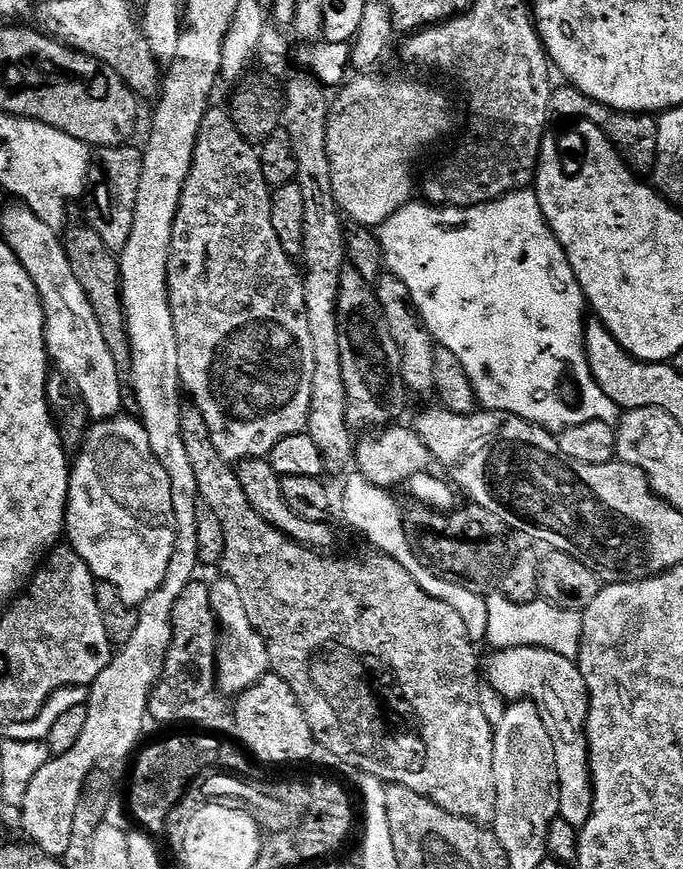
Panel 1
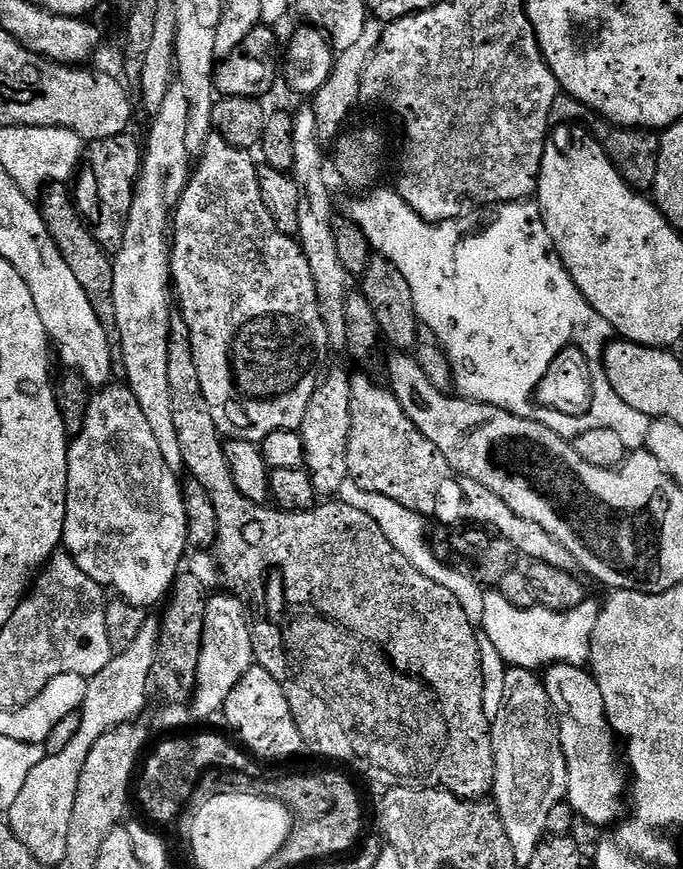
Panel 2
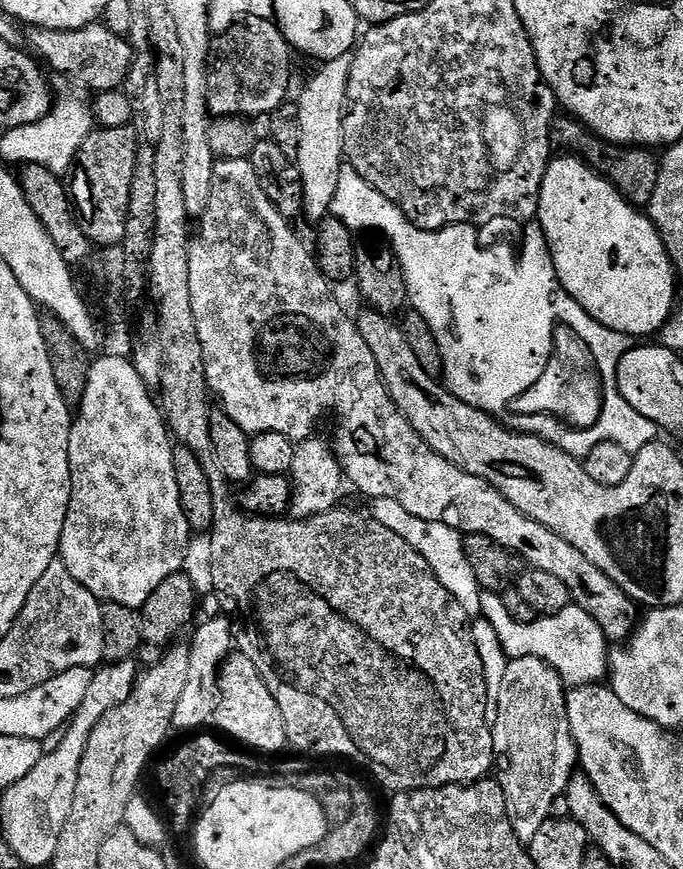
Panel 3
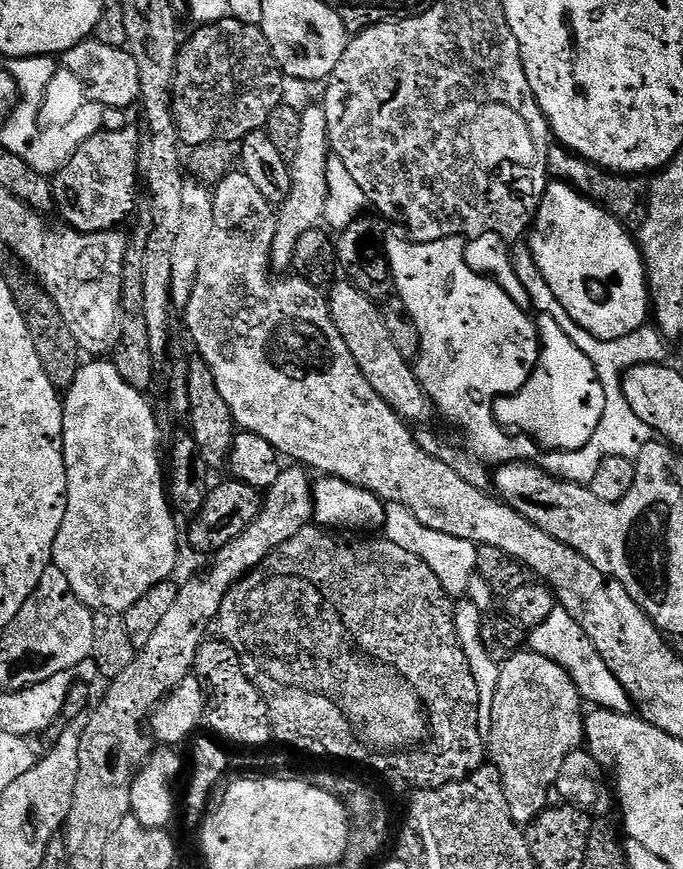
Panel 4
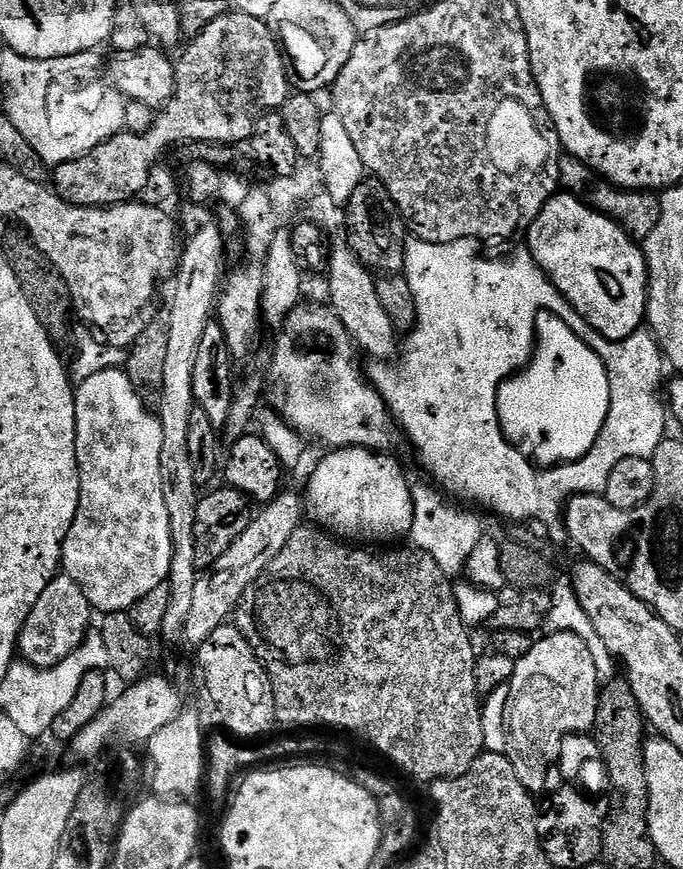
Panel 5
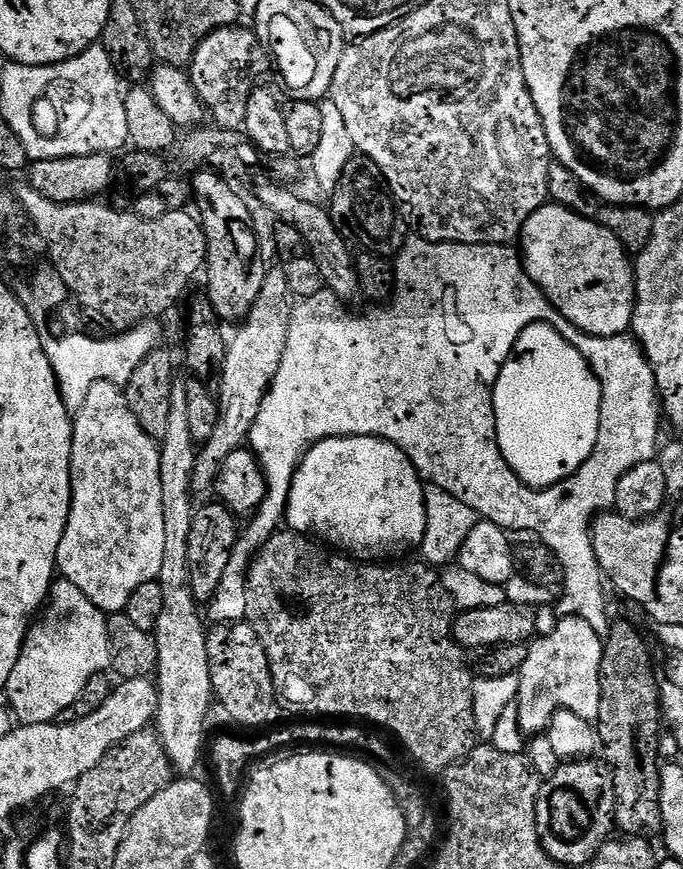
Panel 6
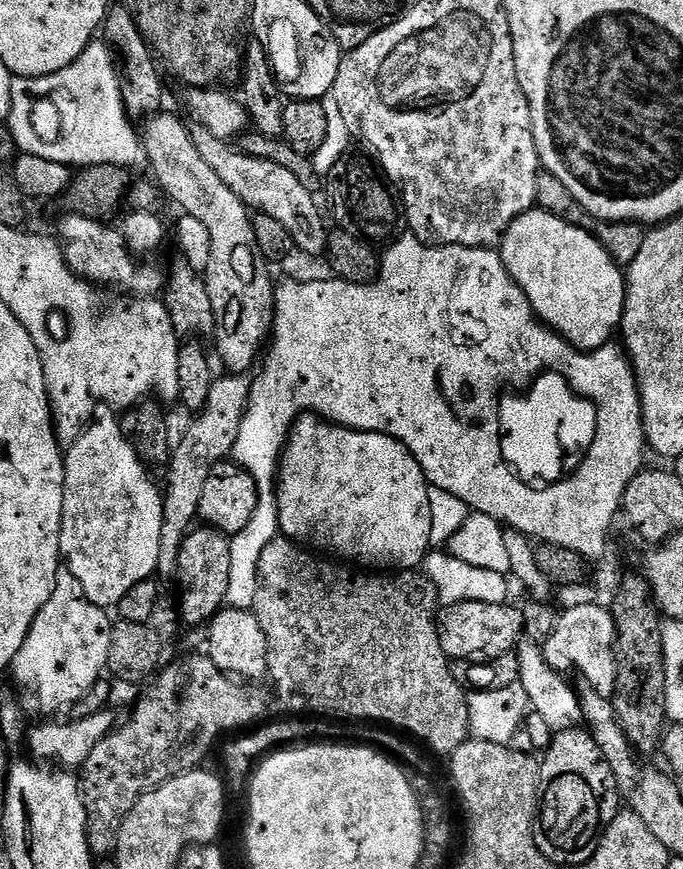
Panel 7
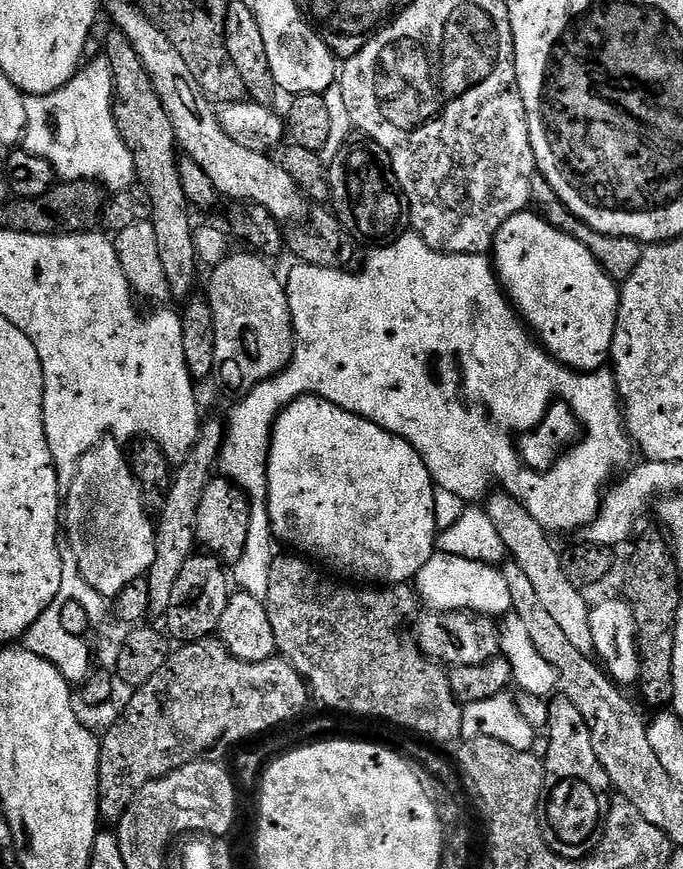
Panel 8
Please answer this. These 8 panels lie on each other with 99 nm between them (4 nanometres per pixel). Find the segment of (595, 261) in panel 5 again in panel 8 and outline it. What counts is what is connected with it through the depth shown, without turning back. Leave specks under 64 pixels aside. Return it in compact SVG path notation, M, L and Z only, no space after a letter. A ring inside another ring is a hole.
M528 215L512 216L500 227L496 235L494 268L503 291L518 309L519 315L530 325L539 343L564 367L578 372L603 369L606 357L611 353L612 339L616 333L616 312L620 309L617 285L609 280L600 265L593 261L590 250L586 250L582 242L571 239L553 224L547 223L543 216Z

